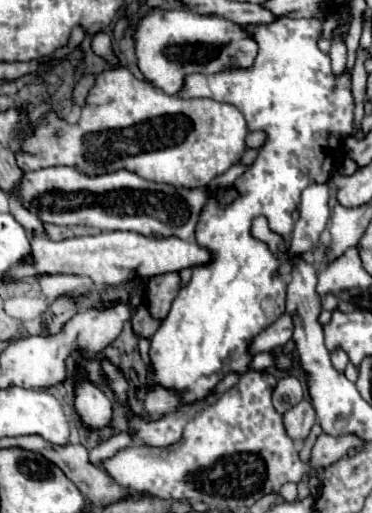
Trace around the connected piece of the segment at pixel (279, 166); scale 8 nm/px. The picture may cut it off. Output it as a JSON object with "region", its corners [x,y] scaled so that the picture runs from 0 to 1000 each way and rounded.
{"region":[[[747,33],[737,37],[737,45],[715,45],[715,53],[672,53],[672,49],[651,49],[661,53],[661,60],[672,60],[672,68],[683,68],[683,80],[694,84],[694,107],[683,115],[683,131],[667,131],[661,138],[591,138],[586,146],[500,146],[500,162],[489,170],[489,177],[478,181],[478,189],[489,193],[532,193],[532,189],[559,189],[559,193],[575,193],[575,197],[591,197],[591,201],[618,201],[629,209],[640,209],[640,216],[651,216],[661,240],[667,240],[667,251],[672,255],[710,255],[715,259],[715,275],[710,283],[699,287],[694,294],[694,306],[683,310],[683,318],[629,353],[629,365],[640,365],[640,388],[629,388],[629,396],[618,396],[618,404],[586,404],[586,396],[554,396],[554,404],[543,407],[543,427],[532,431],[532,442],[527,442],[527,474],[538,481],[554,481],[559,489],[575,489],[575,513],[554,513],[554,520],[522,520],[516,524],[516,544],[505,556],[495,556],[484,563],[484,571],[473,575],[473,583],[462,587],[462,602],[452,610],[452,618],[430,630],[425,645],[409,653],[409,673],[403,673],[403,700],[409,700],[409,712],[414,712],[414,723],[398,727],[398,747],[414,750],[441,750],[452,758],[473,758],[478,770],[489,770],[495,782],[527,782],[527,778],[548,778],[575,754],[581,747],[618,723],[634,723],[634,727],[661,727],[667,723],[667,708],[677,700],[677,692],[667,688],[667,669],[677,665],[683,653],[704,649],[726,630],[737,630],[769,602],[769,548],[753,540],[747,532],[747,520],[758,513],[753,501],[742,501],[726,481],[694,466],[677,462],[672,454],[672,442],[677,442],[677,427],[704,419],[720,427],[720,439],[737,454],[758,458],[769,470],[780,466],[780,454],[785,454],[785,442],[790,442],[790,427],[785,427],[785,415],[796,411],[796,404],[806,400],[806,376],[839,361],[839,357],[876,357],[909,329],[903,322],[903,306],[914,298],[914,279],[925,279],[930,267],[941,267],[946,259],[946,236],[952,236],[952,185],[946,185],[946,146],[941,138],[925,138],[914,146],[898,146],[892,138],[892,123],[887,123],[887,107],[860,99],[849,80],[860,72],[860,41],[855,37],[769,37],[769,33]]]}

